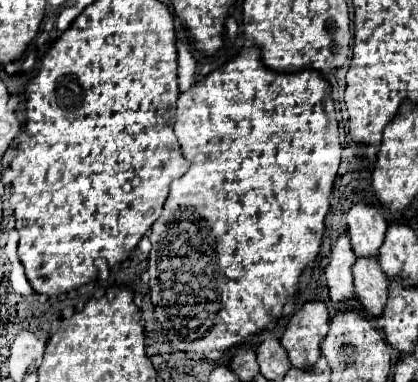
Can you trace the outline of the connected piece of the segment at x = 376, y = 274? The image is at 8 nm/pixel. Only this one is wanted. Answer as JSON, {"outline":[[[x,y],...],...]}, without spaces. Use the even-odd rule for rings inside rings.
{"outline":[[[358,258],[354,268],[356,296],[370,318],[380,318],[388,298],[388,280],[376,258]]]}

